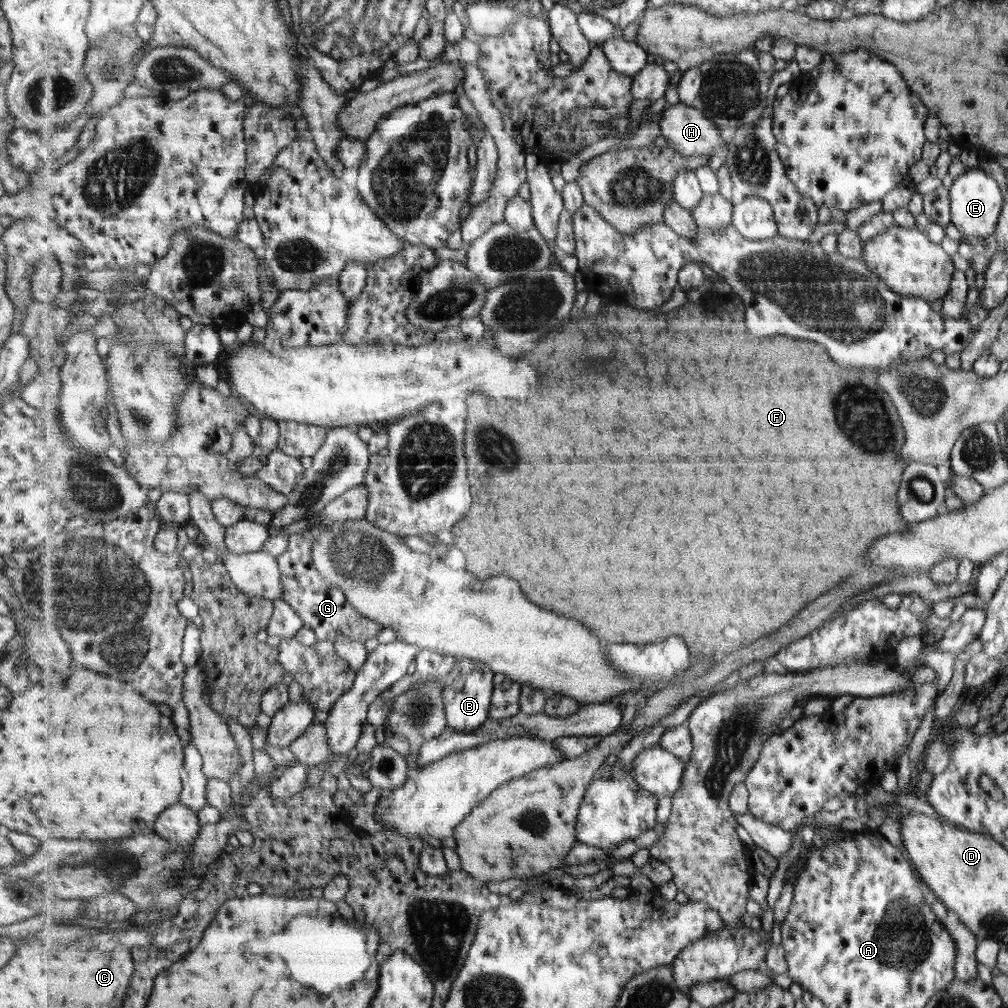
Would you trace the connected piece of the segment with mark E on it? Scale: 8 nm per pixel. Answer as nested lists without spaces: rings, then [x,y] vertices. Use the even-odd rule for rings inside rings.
[[[970,168],[959,173],[955,180],[952,180],[948,188],[950,222],[961,233],[962,236],[983,236],[989,238],[989,234],[995,228],[999,210],[1001,210],[1001,194],[999,186],[989,174],[986,174],[981,168]]]

